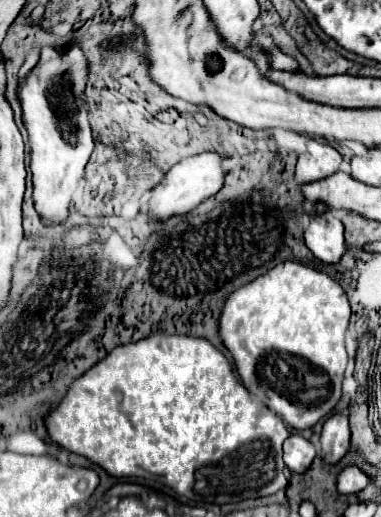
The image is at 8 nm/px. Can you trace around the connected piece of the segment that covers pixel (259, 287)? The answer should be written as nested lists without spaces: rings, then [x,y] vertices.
[[[289,261],[289,263],[281,263],[281,265],[273,267],[273,271],[267,271],[265,275],[253,279],[253,283],[247,283],[247,287],[237,289],[227,299],[227,303],[223,307],[223,315],[221,315],[221,339],[227,345],[227,349],[231,351],[233,359],[235,359],[235,365],[237,365],[237,373],[239,373],[243,385],[251,391],[251,395],[261,397],[261,401],[271,411],[275,411],[287,425],[291,425],[293,429],[299,429],[301,431],[301,429],[311,429],[321,419],[329,417],[335,411],[335,405],[341,399],[341,381],[343,381],[343,373],[345,373],[345,367],[347,367],[345,331],[349,327],[349,319],[351,319],[351,305],[349,305],[347,293],[343,291],[343,287],[337,281],[333,281],[329,275],[325,275],[325,273],[321,273],[317,269],[311,269],[311,267],[305,267],[301,263]]]

